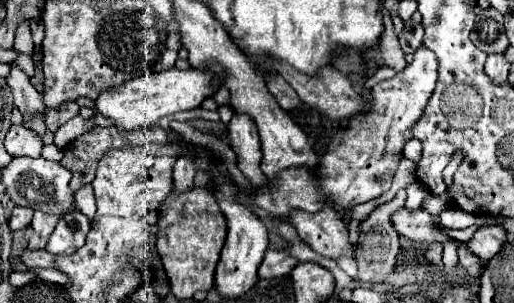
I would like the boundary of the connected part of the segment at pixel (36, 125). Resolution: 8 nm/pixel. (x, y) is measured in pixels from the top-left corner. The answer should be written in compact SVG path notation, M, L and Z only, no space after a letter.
M39 113L35 119L31 117L31 121L23 121L23 127L35 131L35 133L43 139L43 135L47 133L47 127L45 127L45 113Z

